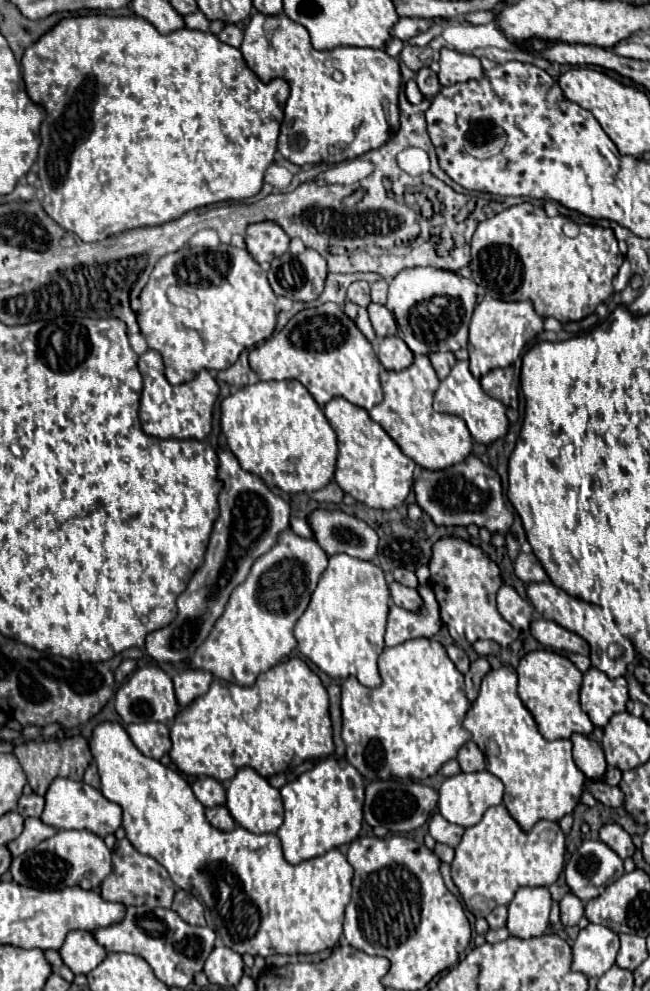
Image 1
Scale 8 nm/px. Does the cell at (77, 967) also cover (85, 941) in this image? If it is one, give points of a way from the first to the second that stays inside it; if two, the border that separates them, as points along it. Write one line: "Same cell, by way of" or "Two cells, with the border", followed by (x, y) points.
Same cell, by way of (80, 954)

